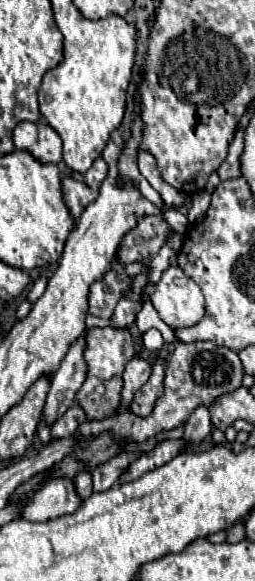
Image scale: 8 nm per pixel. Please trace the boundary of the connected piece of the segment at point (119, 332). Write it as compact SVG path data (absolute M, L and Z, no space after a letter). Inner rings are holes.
M91 327L85 329L83 337L85 337L83 359L87 363L87 377L75 395L75 405L83 407L89 421L103 421L103 417L113 415L119 407L123 387L121 373L127 361L133 359L133 339L129 329L115 329L115 327L103 327L103 329Z

